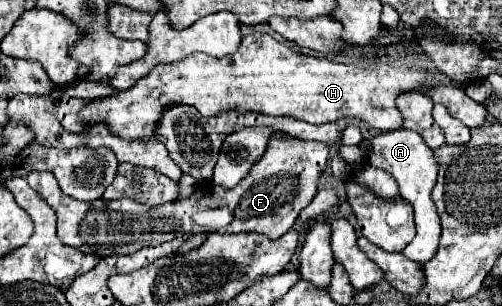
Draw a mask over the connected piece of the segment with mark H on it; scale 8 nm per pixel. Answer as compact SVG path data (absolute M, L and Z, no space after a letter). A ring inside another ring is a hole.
M252 32L232 56L214 58L208 54L190 54L180 62L156 66L130 90L96 98L84 106L78 120L84 124L84 132L96 124L104 124L110 134L138 142L156 138L162 112L174 104L194 106L206 118L218 116L220 112L260 112L266 116L290 116L316 126L342 118L358 118L376 130L400 130L402 114L396 108L398 94L428 88L436 82L452 84L446 76L436 74L432 78L432 74L420 68L394 64L358 68L326 58L312 58L294 52L270 34Z

